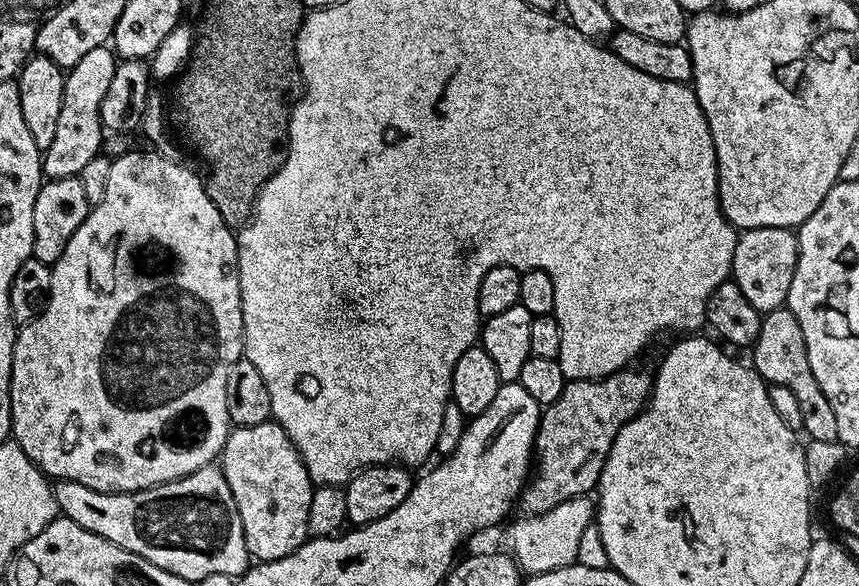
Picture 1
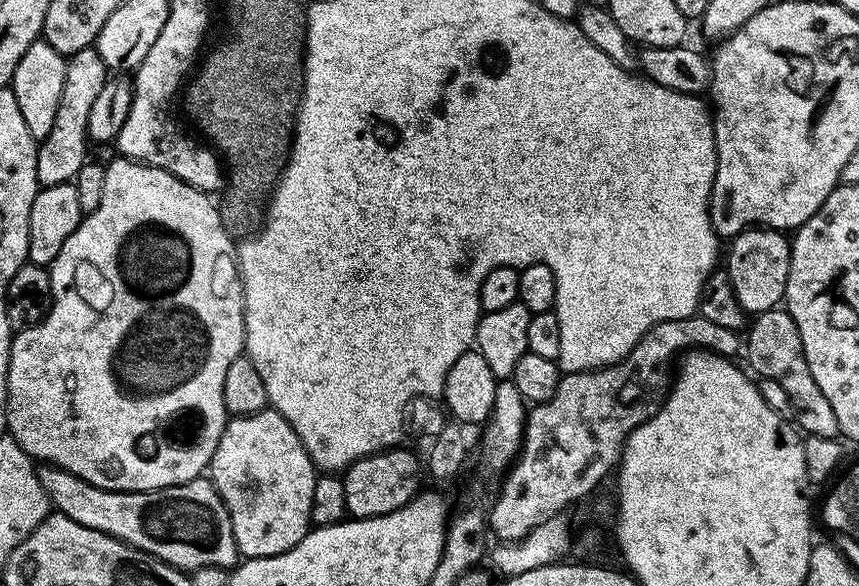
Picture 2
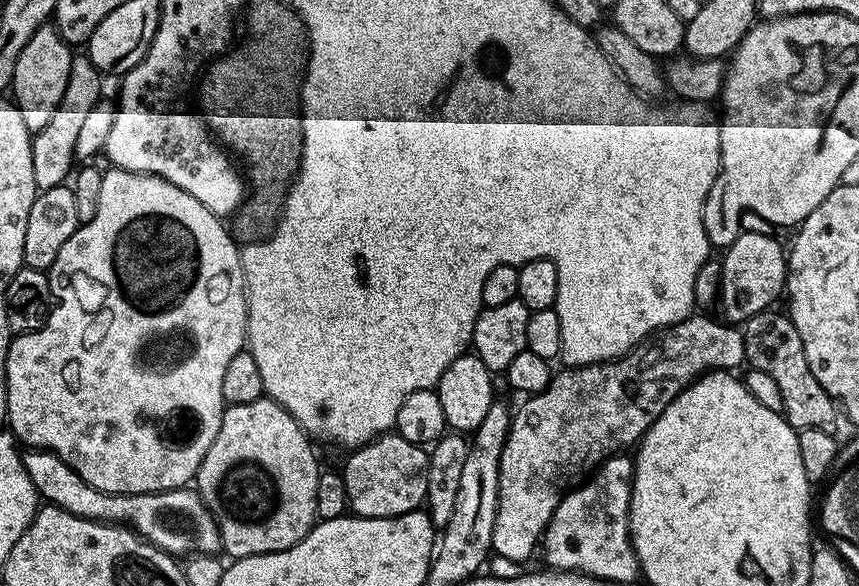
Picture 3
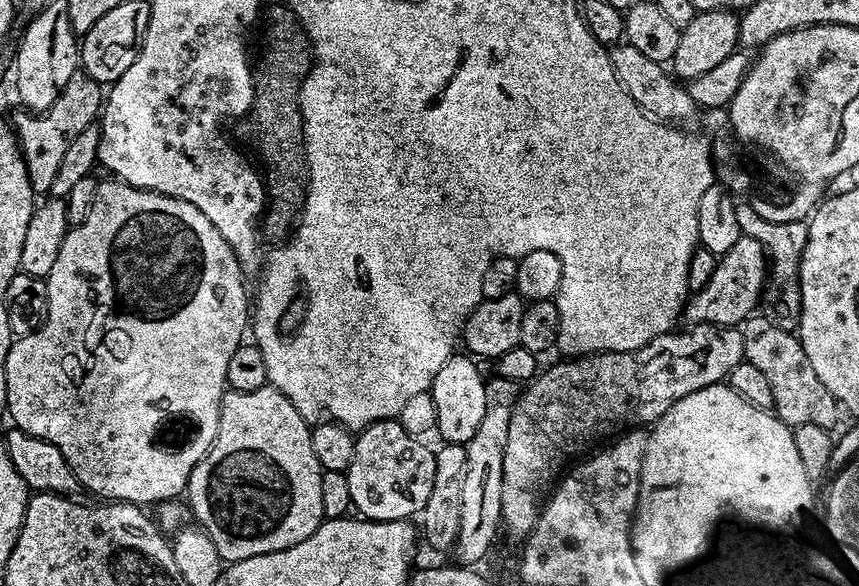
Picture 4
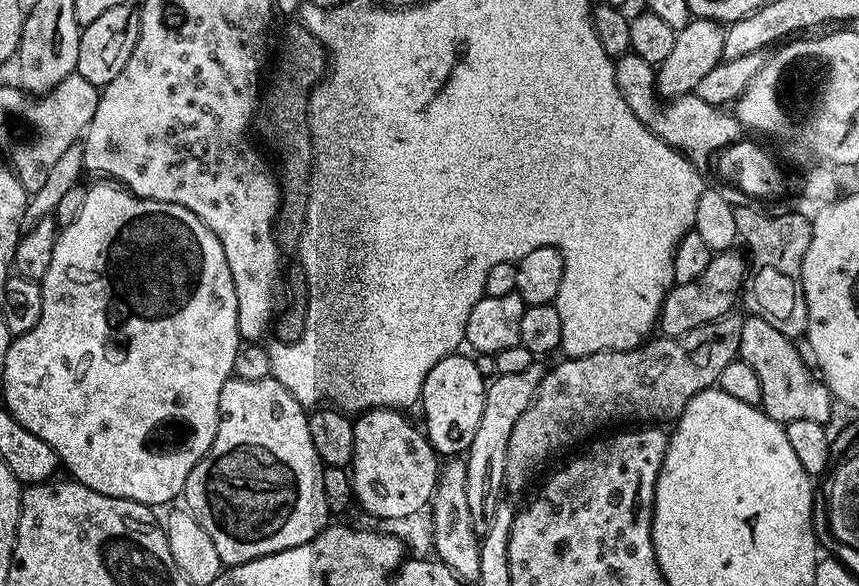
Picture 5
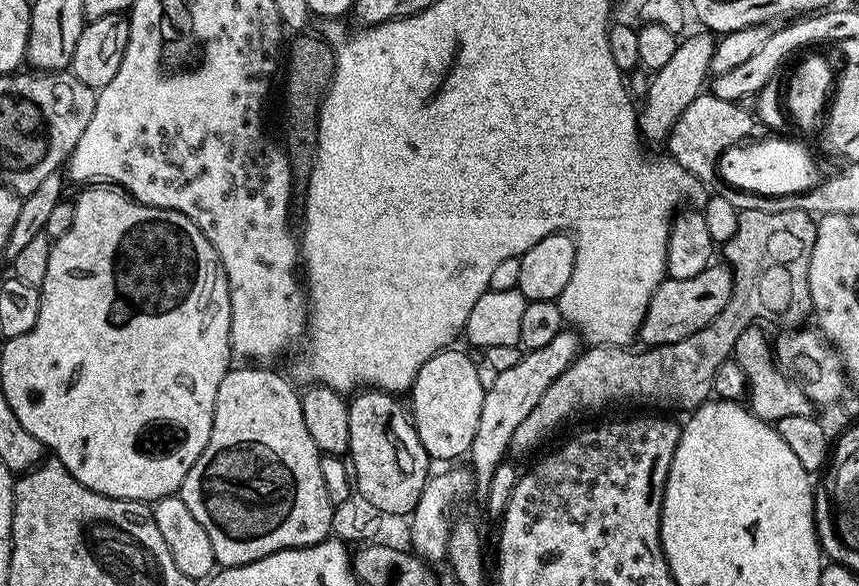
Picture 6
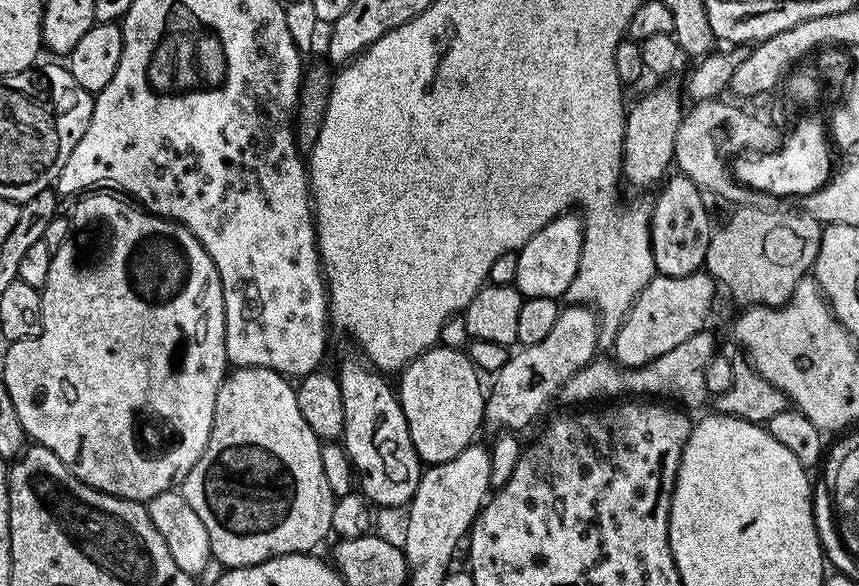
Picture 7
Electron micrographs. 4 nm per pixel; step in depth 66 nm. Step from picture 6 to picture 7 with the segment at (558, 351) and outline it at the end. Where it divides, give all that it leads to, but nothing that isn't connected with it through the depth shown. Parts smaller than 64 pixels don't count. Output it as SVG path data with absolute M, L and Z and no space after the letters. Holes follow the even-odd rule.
M568 304L561 307L558 322L550 329L550 334L534 346L523 346L520 352L513 351L508 357L506 366L494 374L496 380L486 392L484 419L487 427L495 430L521 430L548 403L559 397L561 386L582 366L597 359L596 347L600 344L602 324L598 319L595 307L583 304Z

